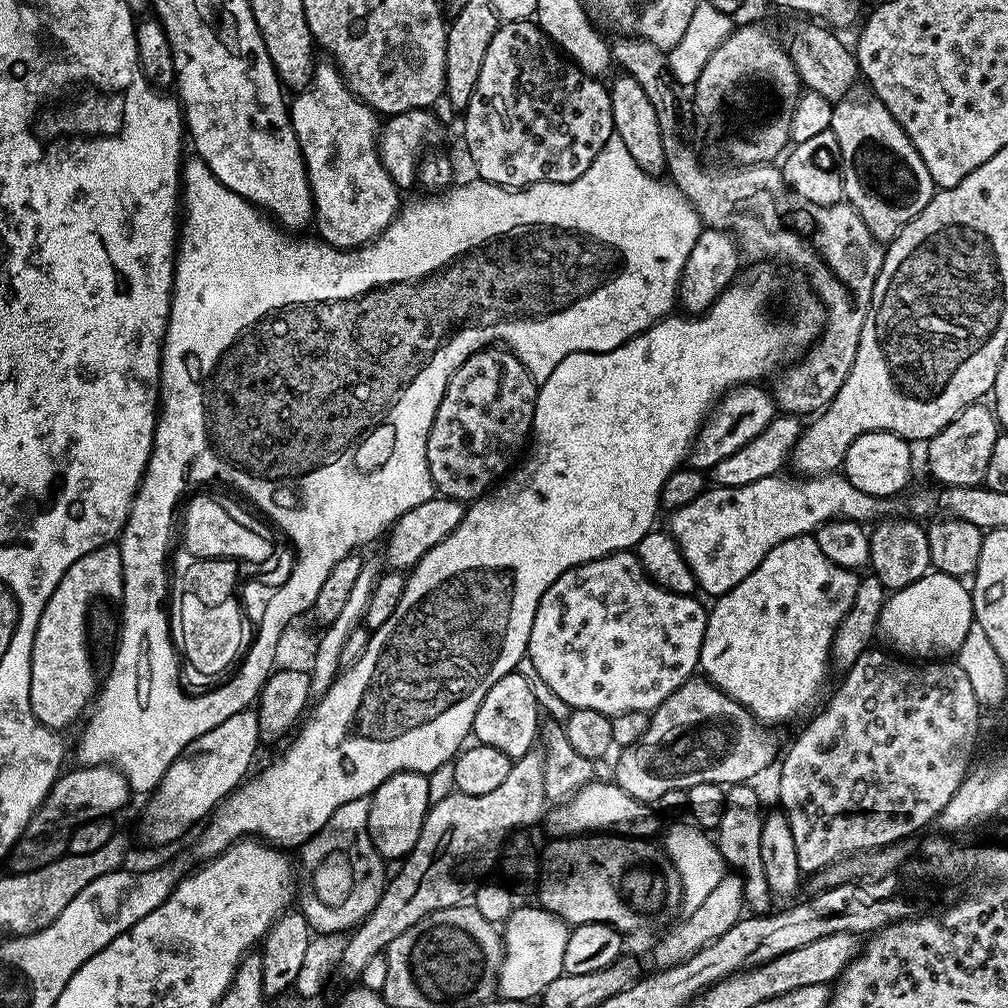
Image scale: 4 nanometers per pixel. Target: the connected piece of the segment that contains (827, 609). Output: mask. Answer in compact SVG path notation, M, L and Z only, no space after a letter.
M815 535L795 536L774 546L734 590L715 597L700 651L703 679L721 688L765 726L784 724L802 715L815 702L828 676L836 631L858 594L860 582L861 577L853 569L838 566L822 554Z

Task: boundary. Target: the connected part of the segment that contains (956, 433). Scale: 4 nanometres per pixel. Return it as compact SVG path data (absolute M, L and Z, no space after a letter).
M977 402L966 406L950 426L927 441L928 468L937 485L950 487L974 487L984 484L984 475L990 466L990 454L994 454L994 442L998 435L995 411L987 403Z

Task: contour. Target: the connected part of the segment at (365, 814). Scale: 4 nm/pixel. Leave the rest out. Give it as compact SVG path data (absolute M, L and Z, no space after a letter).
M369 796L346 802L334 812L322 831L301 845L304 864L312 871L312 893L305 898L302 911L313 933L347 933L355 929L372 913L385 890L386 861L378 854L368 834L371 805Z

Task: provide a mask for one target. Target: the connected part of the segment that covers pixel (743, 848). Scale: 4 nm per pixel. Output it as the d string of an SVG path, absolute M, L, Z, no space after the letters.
M751 783L733 784L727 789L724 813L718 829L718 847L724 856L725 865L732 864L737 873L744 877L744 899L752 902L759 896L769 899L772 896L766 882L766 870L762 870L762 826L764 816L760 812L760 796L752 789Z

